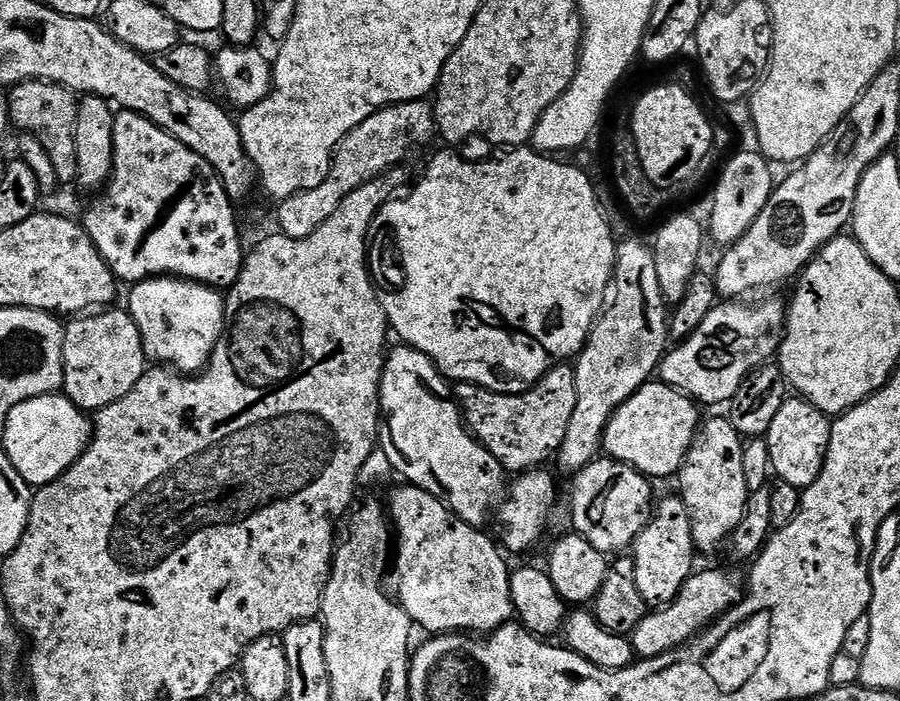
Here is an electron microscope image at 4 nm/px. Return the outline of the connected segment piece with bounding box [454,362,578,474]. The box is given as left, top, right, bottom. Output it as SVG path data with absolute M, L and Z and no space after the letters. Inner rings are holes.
M568 362L557 364L534 387L513 396L466 383L461 383L454 395L462 405L469 432L498 458L498 462L502 462L505 473L523 474L547 465L544 463L559 453L578 398L576 370Z

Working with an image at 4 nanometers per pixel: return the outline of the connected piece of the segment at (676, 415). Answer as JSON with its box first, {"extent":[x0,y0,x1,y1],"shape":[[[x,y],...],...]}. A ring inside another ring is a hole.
{"extent":[603,382,700,478],"shape":[[[663,382],[646,383],[626,403],[618,406],[610,418],[604,431],[603,451],[611,459],[628,464],[649,478],[675,477],[684,467],[684,459],[700,429],[699,410],[697,401],[685,392]]]}

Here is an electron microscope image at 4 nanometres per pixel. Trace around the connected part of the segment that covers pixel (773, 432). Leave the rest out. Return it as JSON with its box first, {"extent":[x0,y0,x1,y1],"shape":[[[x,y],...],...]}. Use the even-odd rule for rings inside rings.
{"extent":[764,397,831,490],"shape":[[[801,397],[786,398],[764,438],[770,450],[772,471],[777,479],[801,490],[809,488],[817,481],[825,464],[831,433],[831,419],[824,412]]]}

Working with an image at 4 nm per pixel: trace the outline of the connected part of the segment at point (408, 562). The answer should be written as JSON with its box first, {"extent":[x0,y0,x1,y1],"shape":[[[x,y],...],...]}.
{"extent":[390,486,514,634],"shape":[[[411,486],[403,487],[404,488],[396,488],[393,490],[392,508],[390,504],[390,520],[394,525],[394,564],[396,560],[396,592],[394,588],[394,596],[406,610],[408,617],[412,619],[413,625],[420,627],[421,624],[421,626],[428,631],[428,634],[443,634],[445,632],[487,634],[489,632],[495,632],[497,628],[509,623],[514,616],[512,595],[510,594],[510,582],[508,581],[510,567],[508,568],[507,562],[504,561],[505,553],[498,547],[497,541],[493,539],[491,535],[488,537],[486,534],[487,531],[462,522],[462,518],[455,516],[442,501],[438,498],[434,498],[434,494],[426,494],[426,490],[422,490],[421,488],[414,488]]]}

